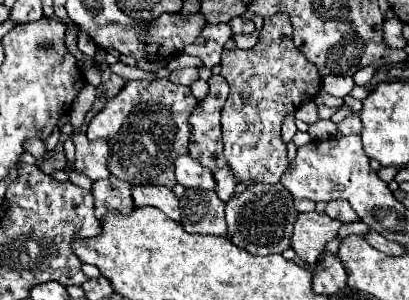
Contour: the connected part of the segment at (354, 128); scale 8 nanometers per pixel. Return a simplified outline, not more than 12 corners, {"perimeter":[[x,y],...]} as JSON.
{"perimeter":[[358,115],[346,117],[338,125],[342,135],[360,135]]}

